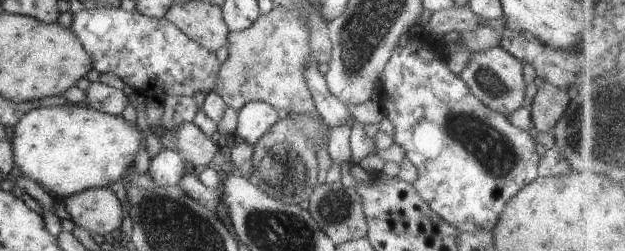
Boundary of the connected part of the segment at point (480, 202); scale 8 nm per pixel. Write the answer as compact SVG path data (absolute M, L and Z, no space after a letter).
M429 36L417 42L409 40L405 46L397 44L397 46L393 48L391 59L387 62L387 66L385 66L385 69L380 75L382 94L378 103L386 118L391 121L393 126L395 126L395 134L393 136L394 142L405 150L406 159L408 159L419 172L419 176L417 177L417 180L413 182L412 186L417 190L417 194L429 204L429 208L431 208L435 214L439 214L439 217L443 218L447 224L453 224L453 226L455 226L460 232L492 232L493 228L497 225L499 215L501 215L501 212L503 212L505 206L509 203L509 200L513 198L521 188L524 188L527 184L533 182L535 178L539 177L537 166L540 157L535 150L537 140L533 131L525 131L521 128L516 128L507 119L507 115L495 112L495 110L491 110L491 108L486 108L477 99L477 96L473 95L473 92L469 90L467 84L460 78L460 76L454 74L449 68L447 68L447 61L448 58L441 37Z

